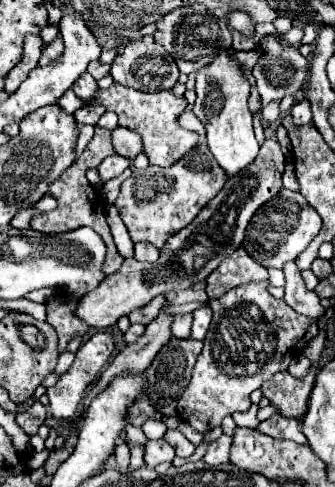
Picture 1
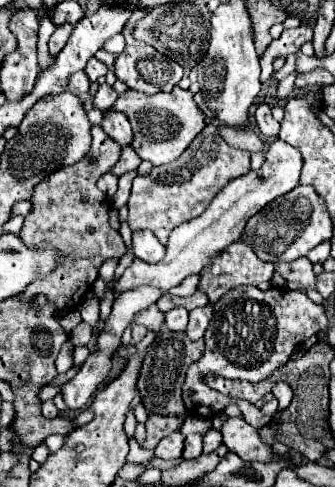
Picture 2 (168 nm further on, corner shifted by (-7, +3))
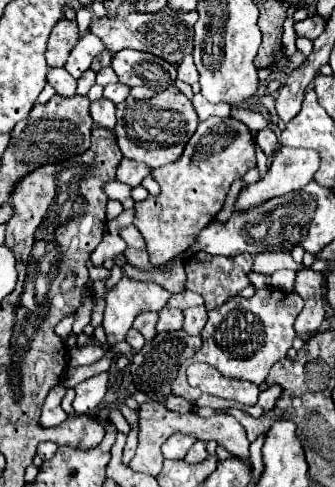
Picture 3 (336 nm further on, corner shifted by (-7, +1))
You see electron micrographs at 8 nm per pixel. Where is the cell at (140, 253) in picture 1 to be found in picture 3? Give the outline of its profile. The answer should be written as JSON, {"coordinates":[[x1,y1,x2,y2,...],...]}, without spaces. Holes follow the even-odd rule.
{"coordinates":[[129,226,125,230,121,230,121,238,127,242,129,248,135,248,135,250,145,250,147,244,143,242,143,236,139,234,139,230,135,230,135,226]]}

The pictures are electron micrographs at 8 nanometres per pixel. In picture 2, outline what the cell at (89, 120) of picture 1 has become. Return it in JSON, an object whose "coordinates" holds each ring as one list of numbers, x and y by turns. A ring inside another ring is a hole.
{"coordinates":[[101,84,99,86,99,90,97,90,97,94,95,94,95,106,101,110,101,112,105,112,107,108,111,108,113,106,113,102,117,100,117,92,109,86,109,84]]}

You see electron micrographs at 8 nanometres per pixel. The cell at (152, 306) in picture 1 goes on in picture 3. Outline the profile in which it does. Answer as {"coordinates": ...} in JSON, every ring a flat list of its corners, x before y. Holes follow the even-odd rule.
{"coordinates":[[143,312,143,314,139,314,137,318,135,318,135,322,133,322,133,328,137,328,143,336,145,336,145,340,149,342,155,334,157,334,157,330,155,330,155,322,157,322,157,312]]}

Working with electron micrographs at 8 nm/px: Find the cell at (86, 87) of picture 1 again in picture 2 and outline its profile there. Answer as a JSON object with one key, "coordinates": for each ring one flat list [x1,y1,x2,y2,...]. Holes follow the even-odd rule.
{"coordinates":[[75,72,75,74,69,76,67,90,73,92,75,96,79,96,79,98,85,98,85,96,87,96,89,86,91,86,91,82,89,82,89,78,87,78,85,72]]}

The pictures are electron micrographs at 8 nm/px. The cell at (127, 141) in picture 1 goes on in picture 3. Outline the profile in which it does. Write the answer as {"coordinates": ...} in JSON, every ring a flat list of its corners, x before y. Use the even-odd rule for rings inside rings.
{"coordinates":[[105,98,91,102,91,116,93,116,95,124,99,124,99,126,111,130,111,132,115,130,117,118,115,118,115,104,113,102,109,102]]}

